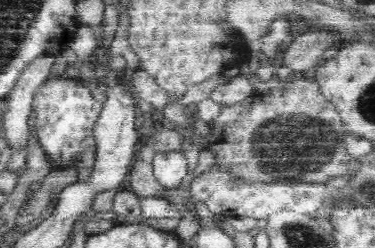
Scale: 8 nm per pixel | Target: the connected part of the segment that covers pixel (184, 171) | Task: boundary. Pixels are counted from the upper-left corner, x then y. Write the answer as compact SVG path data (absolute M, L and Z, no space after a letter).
M182 150L158 151L153 158L153 173L168 190L176 189L188 174L188 161Z

